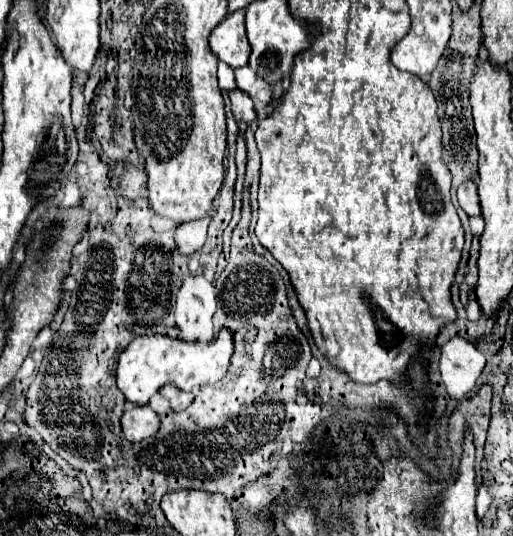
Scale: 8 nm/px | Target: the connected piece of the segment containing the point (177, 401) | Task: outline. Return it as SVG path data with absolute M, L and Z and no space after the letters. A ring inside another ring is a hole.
M166 384L160 390L160 394L170 402L172 410L186 410L192 404L192 400L194 400L194 394L192 392L182 392L176 386L172 386L172 384Z

